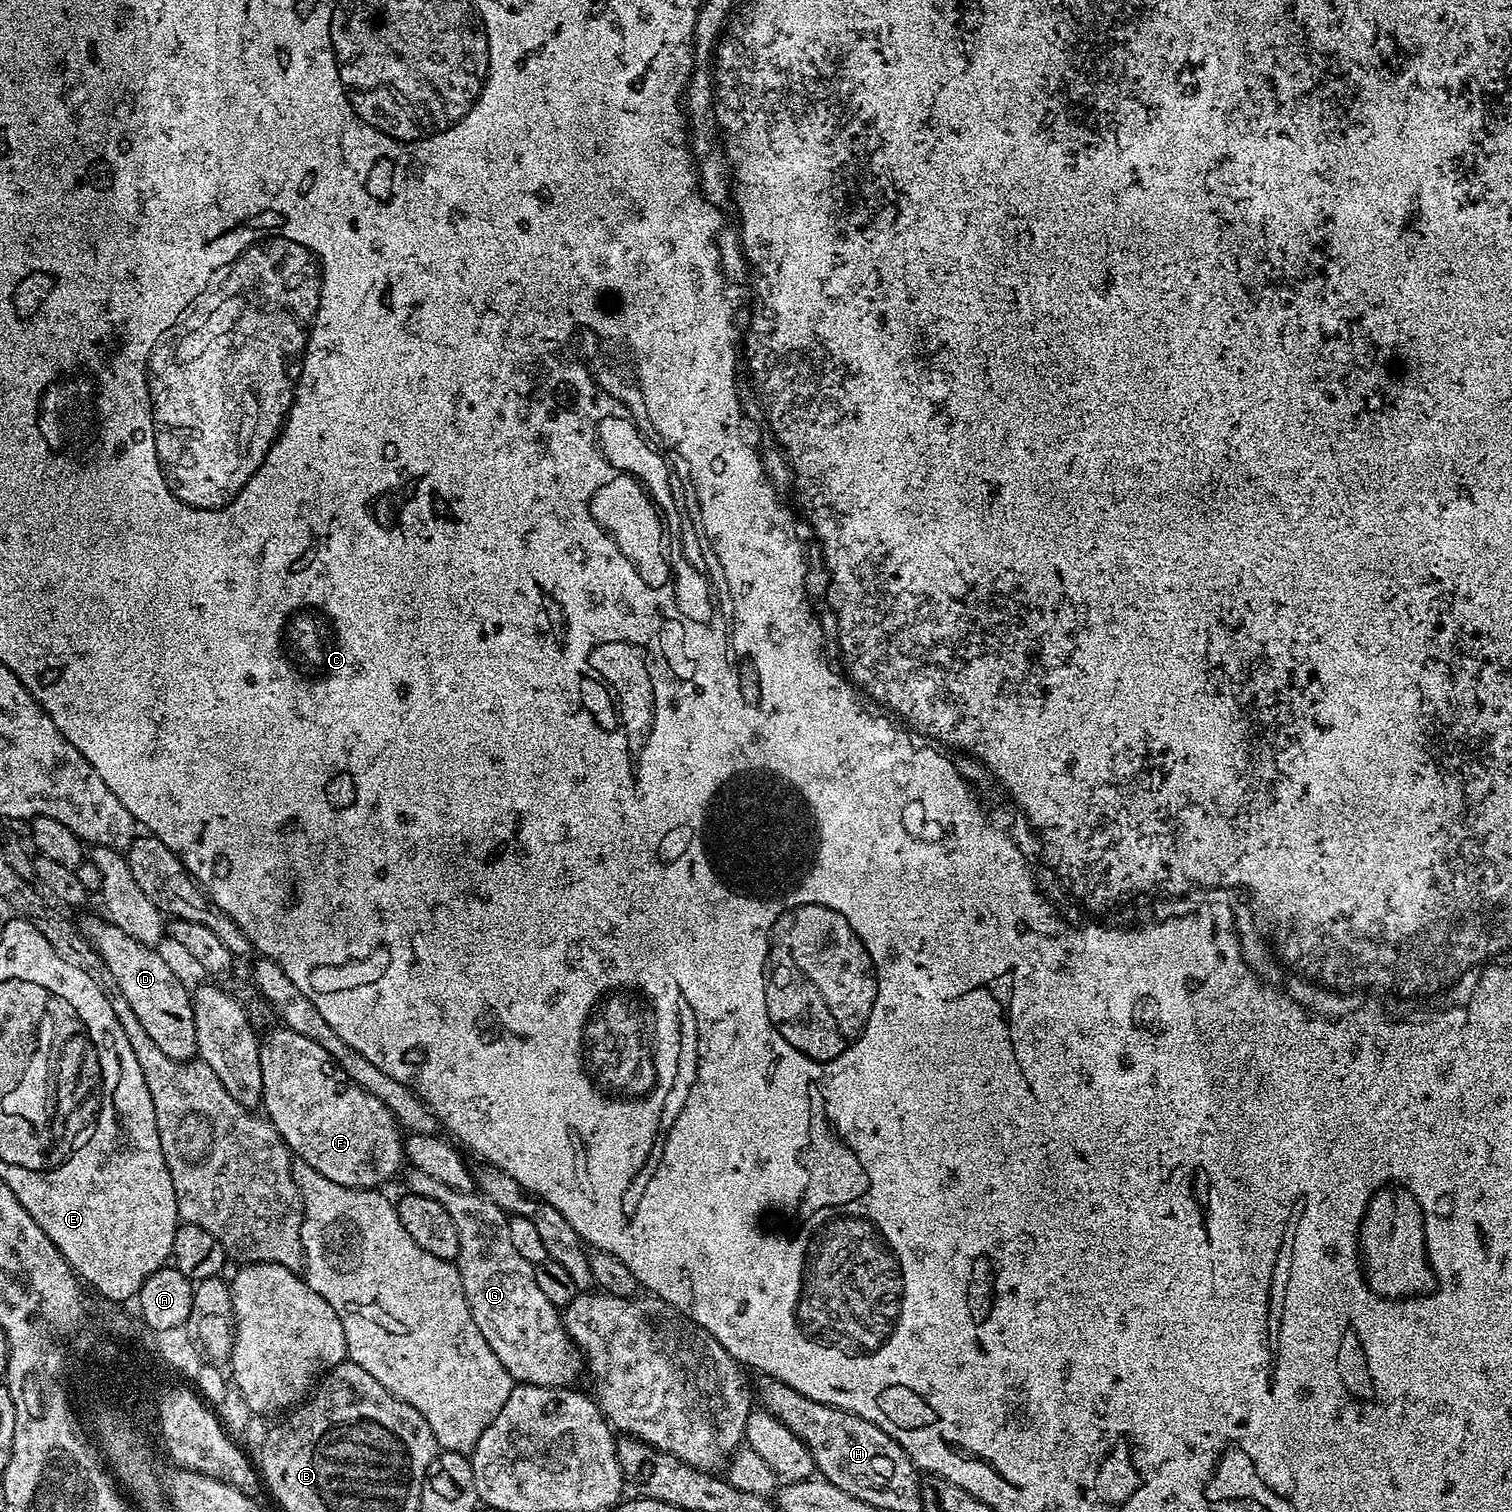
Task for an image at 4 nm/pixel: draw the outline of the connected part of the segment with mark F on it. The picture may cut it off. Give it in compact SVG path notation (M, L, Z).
M283 1026L273 1027L265 1036L260 1040L262 1108L293 1157L314 1166L322 1178L330 1178L330 1182L338 1182L338 1186L379 1189L384 1186L380 1184L395 1178L396 1171L398 1176L400 1163L403 1165L406 1157L402 1129L394 1114L390 1114L374 1094L355 1084L318 1042L302 1038L302 1034L294 1034L294 1030Z

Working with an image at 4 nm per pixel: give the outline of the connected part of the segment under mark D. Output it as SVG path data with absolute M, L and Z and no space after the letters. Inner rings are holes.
M100 916L85 918L82 923L84 939L92 945L93 952L102 958L114 982L118 982L118 990L122 998L130 1002L130 1010L134 1010L138 1022L142 1022L142 1030L150 1034L150 1042L154 1042L154 1046L158 1046L166 1058L185 1062L193 1059L197 1055L197 1048L190 988L176 977L175 970L156 953L153 945L130 938L126 930L118 930L111 920Z

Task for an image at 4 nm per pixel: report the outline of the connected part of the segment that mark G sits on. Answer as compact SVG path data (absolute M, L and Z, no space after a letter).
M415 1170L403 1173L408 1192L413 1192L426 1198L434 1198L454 1218L454 1226L458 1226L458 1242L460 1249L454 1261L460 1270L462 1286L466 1294L466 1302L470 1306L470 1314L482 1330L482 1338L490 1342L490 1350L498 1354L498 1362L506 1366L513 1381L521 1384L537 1384L551 1388L567 1388L577 1383L580 1372L582 1376L582 1357L580 1349L568 1339L561 1313L551 1304L542 1290L538 1290L538 1282L534 1282L534 1265L526 1262L518 1250L510 1243L510 1226L504 1209L494 1206L485 1196L475 1191L459 1192L434 1178L430 1174L422 1174Z

